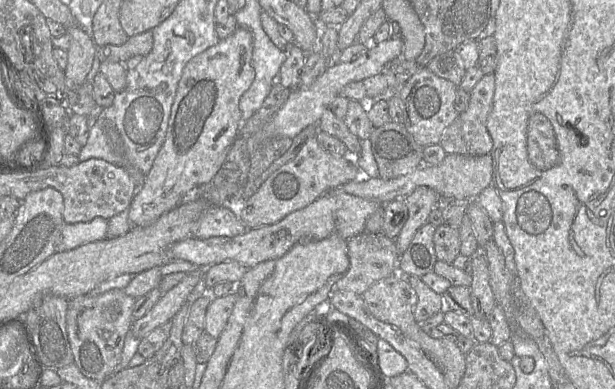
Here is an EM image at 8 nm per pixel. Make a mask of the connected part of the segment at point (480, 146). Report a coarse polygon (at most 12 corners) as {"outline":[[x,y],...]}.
{"outline":[[495,76],[469,92],[439,144],[447,154],[481,156],[493,141],[487,119]]}

